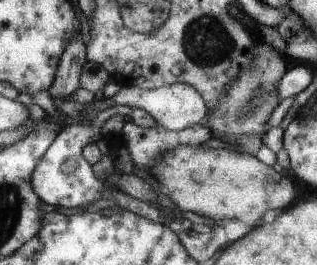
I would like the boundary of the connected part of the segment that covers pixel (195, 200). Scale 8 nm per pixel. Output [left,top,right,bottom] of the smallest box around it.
[148,144,296,226]

